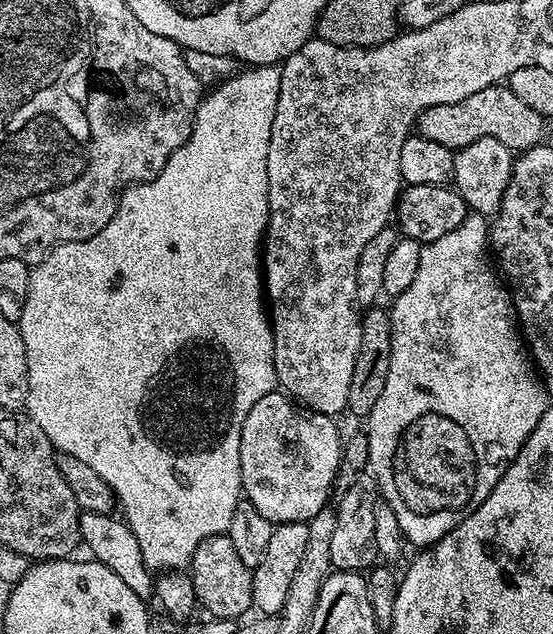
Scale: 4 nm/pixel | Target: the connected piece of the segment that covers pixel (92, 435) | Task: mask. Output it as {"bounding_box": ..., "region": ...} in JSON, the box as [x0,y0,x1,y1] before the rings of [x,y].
{"bounding_box":[19,64,280,570],"region":[[[257,64],[243,69],[237,76],[232,76],[229,80],[224,80],[212,93],[205,95],[196,108],[196,117],[192,123],[192,132],[188,136],[181,148],[175,152],[162,166],[162,170],[153,180],[145,180],[142,184],[134,184],[130,188],[125,188],[120,193],[119,201],[116,205],[114,218],[94,234],[94,238],[86,238],[82,242],[70,242],[60,244],[53,248],[39,264],[35,265],[30,271],[30,290],[26,290],[26,306],[22,306],[22,314],[19,318],[20,333],[22,342],[26,342],[26,366],[28,367],[28,402],[26,405],[27,415],[31,416],[38,426],[50,438],[53,449],[57,453],[65,452],[74,458],[86,462],[90,470],[95,470],[98,478],[110,486],[110,490],[116,495],[116,503],[122,513],[122,519],[128,525],[128,529],[138,538],[138,546],[142,550],[142,558],[146,562],[149,570],[180,570],[189,563],[194,554],[194,550],[208,536],[219,536],[227,533],[230,526],[230,518],[234,515],[236,505],[242,499],[242,489],[240,487],[240,443],[242,442],[242,422],[246,422],[246,414],[250,414],[250,406],[258,402],[258,398],[266,398],[266,394],[277,391],[276,371],[274,370],[274,338],[272,337],[272,321],[269,309],[266,307],[265,284],[262,279],[262,241],[264,230],[268,227],[268,179],[266,178],[266,154],[270,150],[270,126],[274,122],[274,110],[278,106],[278,90],[280,89],[280,69],[274,64]]]}

